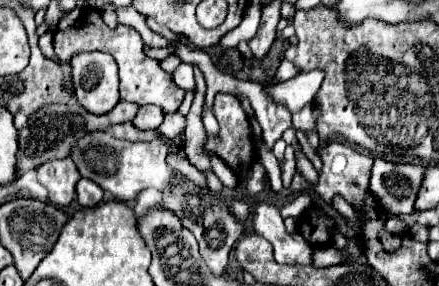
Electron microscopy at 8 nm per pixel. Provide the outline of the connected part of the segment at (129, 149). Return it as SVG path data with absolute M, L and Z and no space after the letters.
M106 128L100 132L88 132L80 140L76 140L70 158L74 160L82 178L96 182L102 190L110 192L116 200L130 202L144 188L152 186L164 190L166 186L168 188L172 186L174 178L170 166L166 164L166 154L168 154L168 144L162 140L152 140L152 142L118 140L112 136L112 130Z

